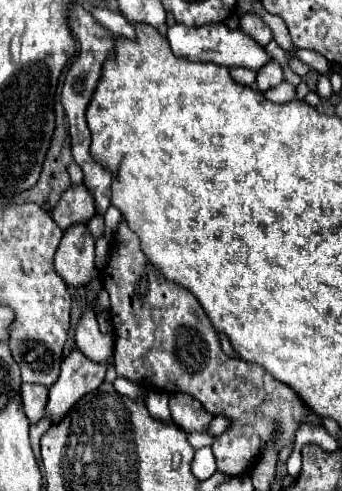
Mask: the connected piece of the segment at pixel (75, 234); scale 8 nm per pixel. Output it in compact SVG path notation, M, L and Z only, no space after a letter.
M84 222L72 224L56 250L54 266L70 286L84 286L98 276L94 266L94 238Z

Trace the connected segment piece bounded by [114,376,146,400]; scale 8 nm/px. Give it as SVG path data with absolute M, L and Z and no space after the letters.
M116 376L114 380L114 388L120 392L120 394L126 394L126 396L134 396L134 398L142 398L146 400L146 390L142 390L138 384L134 384L132 380L128 382L124 376Z

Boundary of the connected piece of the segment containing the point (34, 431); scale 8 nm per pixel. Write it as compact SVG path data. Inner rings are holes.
M42 418L40 421L38 421L36 424L32 424L30 426L30 441L31 446L33 449L33 452L35 453L35 457L38 461L41 460L41 447L40 447L40 441L42 438L42 435L48 428L50 427L50 421L46 418Z

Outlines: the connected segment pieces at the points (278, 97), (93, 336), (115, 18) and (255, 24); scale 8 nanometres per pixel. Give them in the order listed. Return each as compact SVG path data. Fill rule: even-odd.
M282 82L278 88L270 88L270 90L266 90L266 92L262 92L264 94L264 98L268 98L270 102L290 102L290 100L294 100L296 96L294 96L294 86L292 84L288 84L288 82Z
M86 310L80 318L80 322L76 324L76 346L90 358L96 362L102 362L108 366L108 358L112 356L112 348L114 342L110 336L102 334L98 330L98 322L96 322L96 312L94 310Z
M96 8L94 10L94 18L100 20L100 24L104 24L106 28L110 28L114 32L114 36L122 36L122 38L128 38L128 40L136 40L134 26L120 12Z
M246 12L240 18L240 30L250 34L260 46L266 46L272 40L272 30L266 26L266 22L256 12Z

